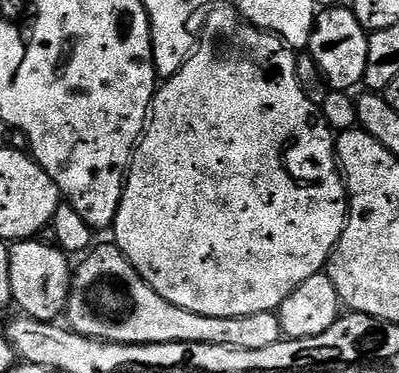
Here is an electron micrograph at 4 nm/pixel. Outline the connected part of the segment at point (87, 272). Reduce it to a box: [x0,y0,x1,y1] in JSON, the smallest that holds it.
[67,244,282,351]

